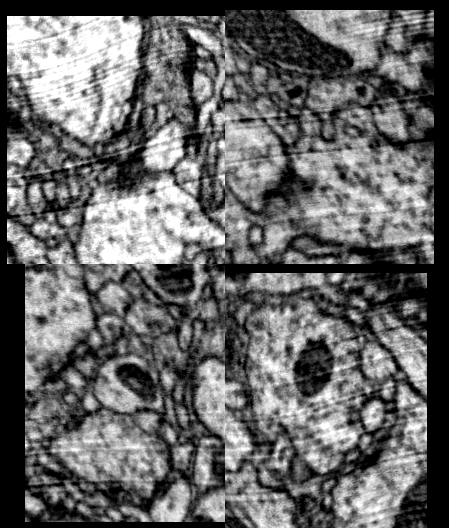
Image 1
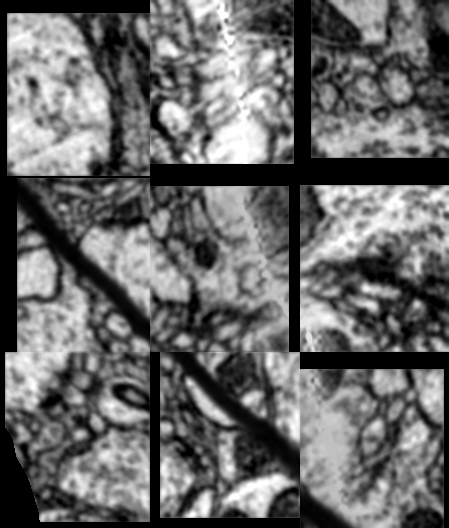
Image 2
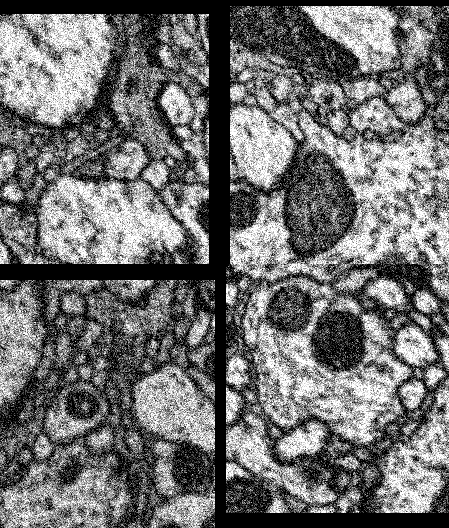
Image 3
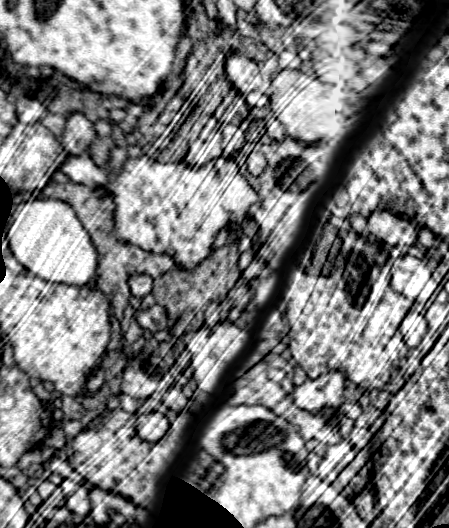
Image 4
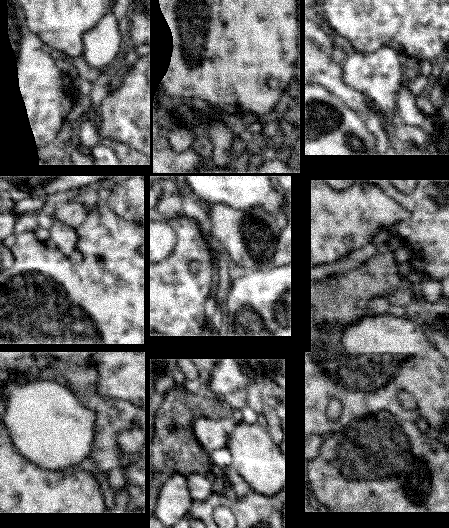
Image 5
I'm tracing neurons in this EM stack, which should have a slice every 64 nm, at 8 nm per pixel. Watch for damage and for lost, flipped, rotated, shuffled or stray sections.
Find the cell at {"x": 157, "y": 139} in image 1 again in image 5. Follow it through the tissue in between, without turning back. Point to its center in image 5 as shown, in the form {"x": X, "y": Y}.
{"x": 175, "y": 499}

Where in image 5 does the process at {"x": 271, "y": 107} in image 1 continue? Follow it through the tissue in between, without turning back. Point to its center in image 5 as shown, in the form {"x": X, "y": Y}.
{"x": 2, "y": 253}

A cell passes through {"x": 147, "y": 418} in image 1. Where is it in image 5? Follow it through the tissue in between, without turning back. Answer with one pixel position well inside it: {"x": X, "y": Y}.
{"x": 171, "y": 206}

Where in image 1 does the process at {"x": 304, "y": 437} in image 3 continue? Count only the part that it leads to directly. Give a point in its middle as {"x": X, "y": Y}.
{"x": 282, "y": 455}

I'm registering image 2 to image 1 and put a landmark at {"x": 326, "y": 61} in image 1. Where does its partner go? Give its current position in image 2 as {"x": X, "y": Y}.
{"x": 346, "y": 35}

